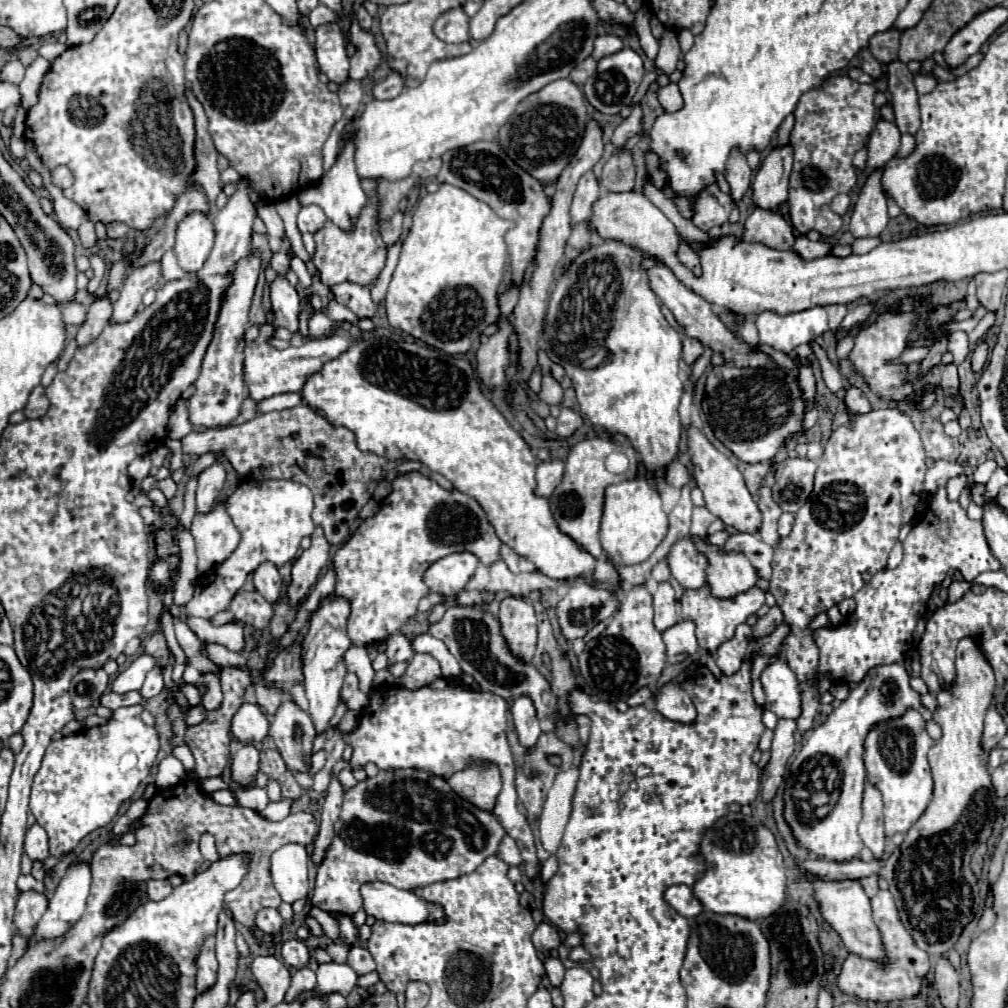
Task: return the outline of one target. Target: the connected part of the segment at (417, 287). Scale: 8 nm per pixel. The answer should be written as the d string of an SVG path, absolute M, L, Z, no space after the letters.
M441 184L435 194L421 196L413 214L411 232L403 242L399 264L387 290L385 306L389 324L447 354L467 352L483 330L499 316L497 290L507 264L507 246L503 236L511 226L511 220L499 218L485 202L457 186Z

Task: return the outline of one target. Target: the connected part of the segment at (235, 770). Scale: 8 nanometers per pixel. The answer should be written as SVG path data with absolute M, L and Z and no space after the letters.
M243 746L231 760L231 780L243 788L247 788L259 770L259 752L255 746Z

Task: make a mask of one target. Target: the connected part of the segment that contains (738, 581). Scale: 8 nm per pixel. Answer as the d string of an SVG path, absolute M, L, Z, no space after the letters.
M693 538L693 542L709 558L707 584L715 598L735 598L757 584L757 574L743 554L719 554L717 546L709 546L699 538Z

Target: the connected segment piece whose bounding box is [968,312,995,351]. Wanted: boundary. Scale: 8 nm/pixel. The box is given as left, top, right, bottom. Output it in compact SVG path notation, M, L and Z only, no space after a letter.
M987 312L985 316L979 321L974 330L968 334L969 349L972 351L976 347L977 341L982 338L986 332L994 325L995 313Z

